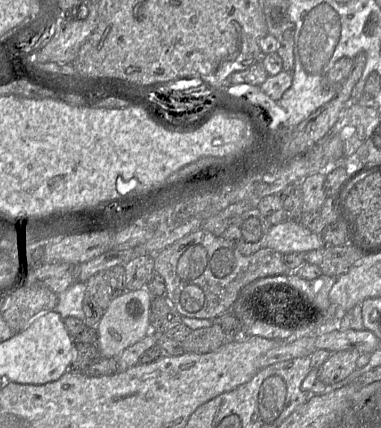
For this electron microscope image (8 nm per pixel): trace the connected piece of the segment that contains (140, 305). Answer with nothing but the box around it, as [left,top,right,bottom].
[96,288,152,357]

